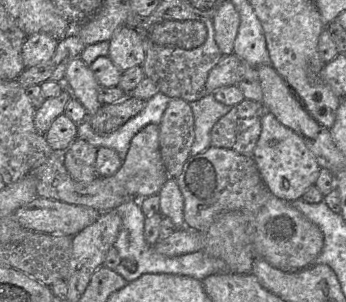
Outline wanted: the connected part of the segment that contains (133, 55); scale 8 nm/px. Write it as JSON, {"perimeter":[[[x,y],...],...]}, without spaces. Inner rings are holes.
{"perimeter":[[[120,27],[109,40],[108,57],[121,72],[142,66],[145,52],[137,30]]]}

